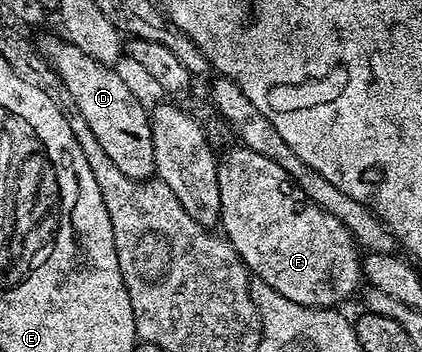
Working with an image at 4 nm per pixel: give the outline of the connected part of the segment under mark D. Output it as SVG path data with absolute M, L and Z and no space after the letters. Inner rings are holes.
M58 35L43 37L40 42L42 58L50 64L51 71L60 77L72 101L76 101L76 109L80 117L88 121L88 129L92 129L96 141L100 141L100 149L108 153L108 161L112 161L112 165L116 165L124 177L143 181L151 178L155 174L155 167L148 107L134 96L133 89L114 72L111 64L88 57L84 49L76 49L69 39Z

